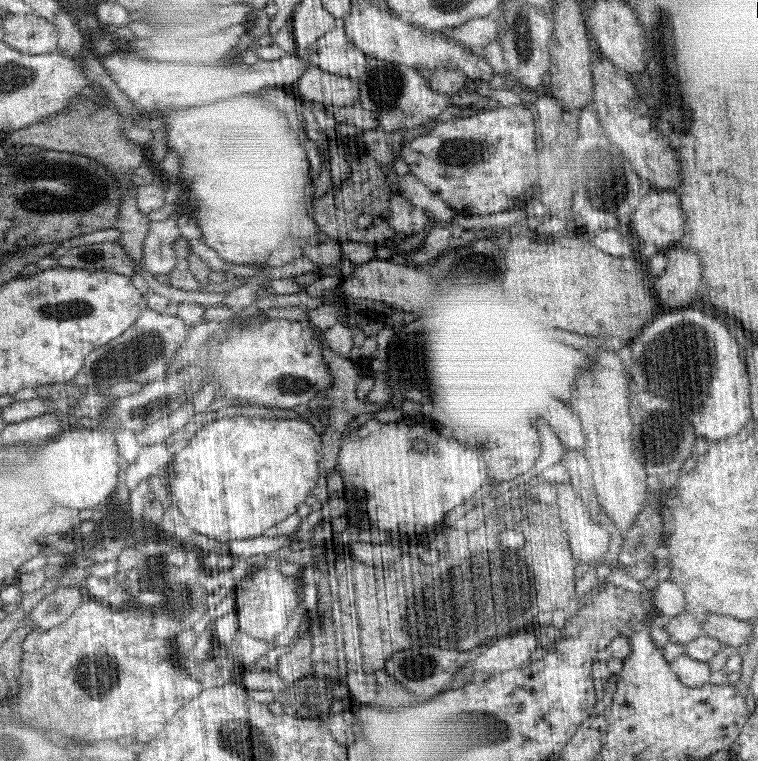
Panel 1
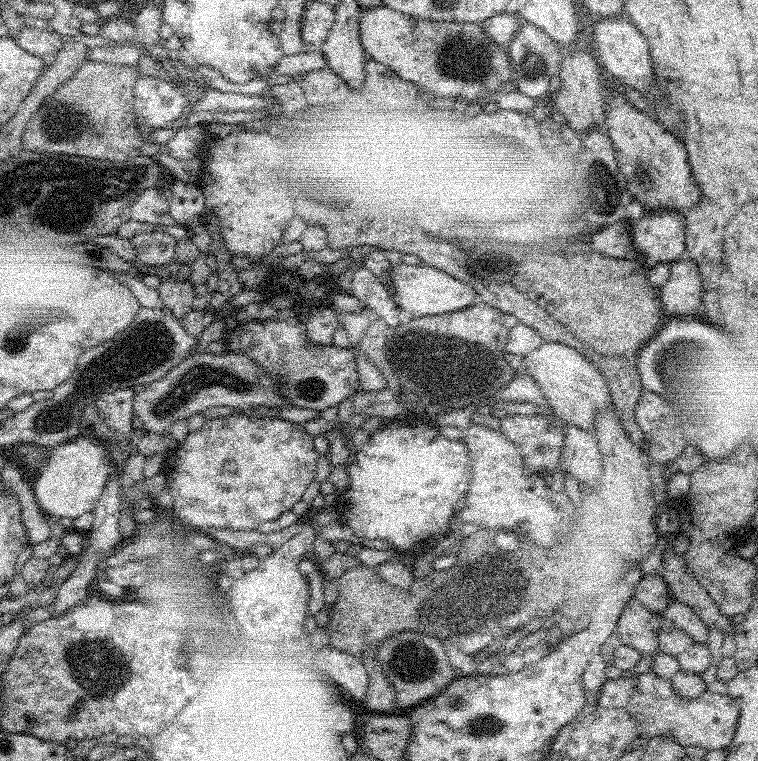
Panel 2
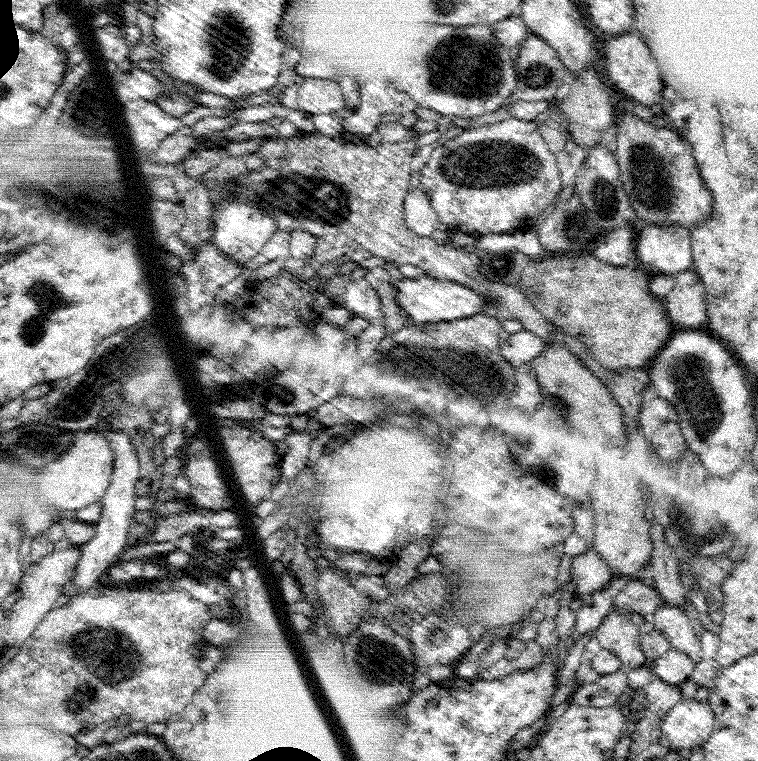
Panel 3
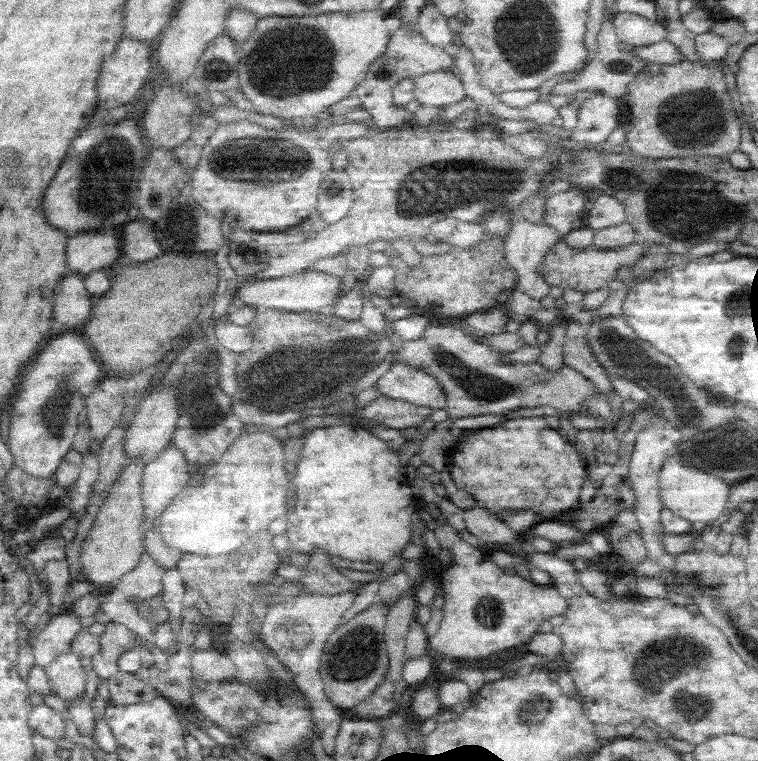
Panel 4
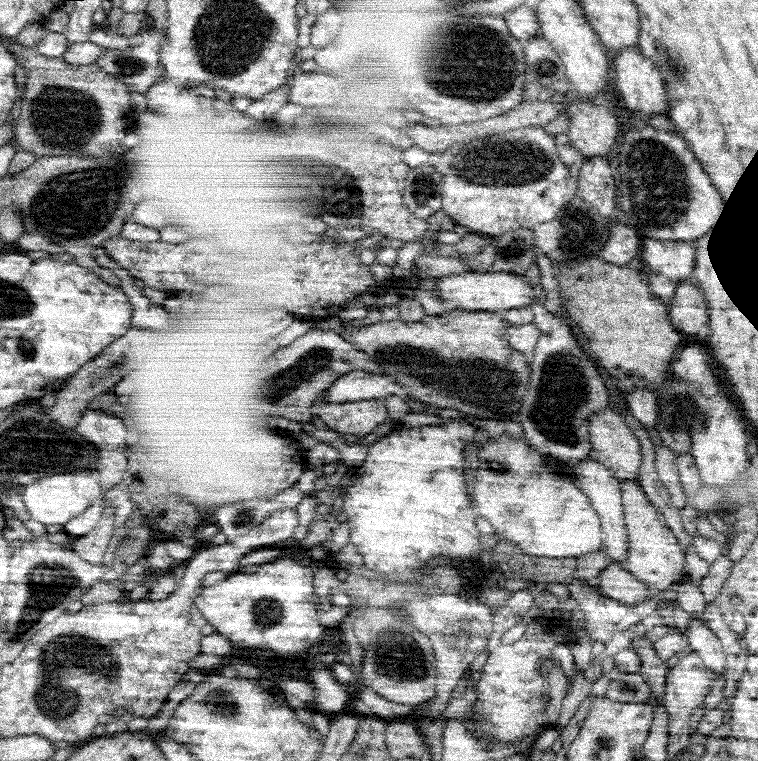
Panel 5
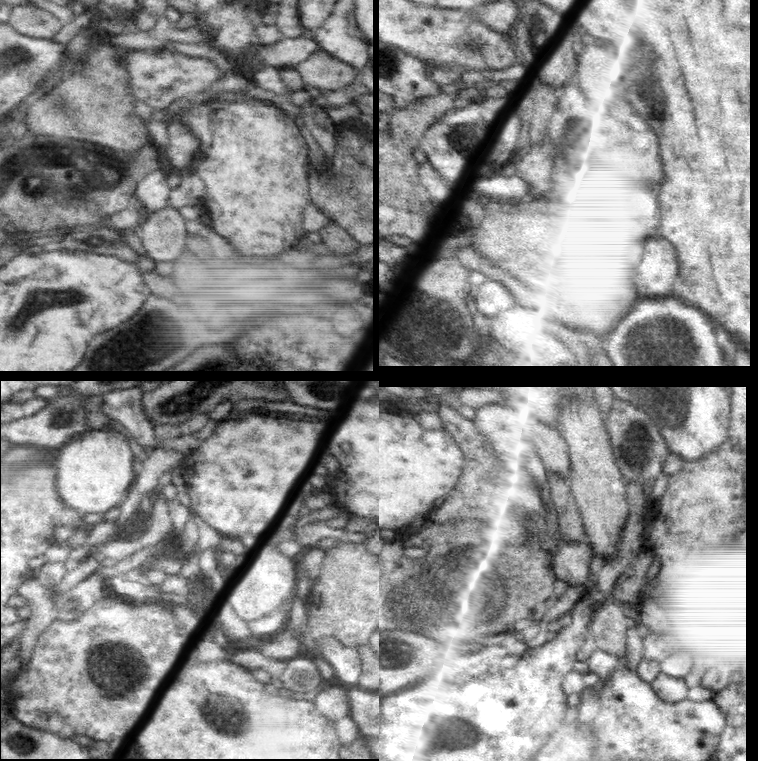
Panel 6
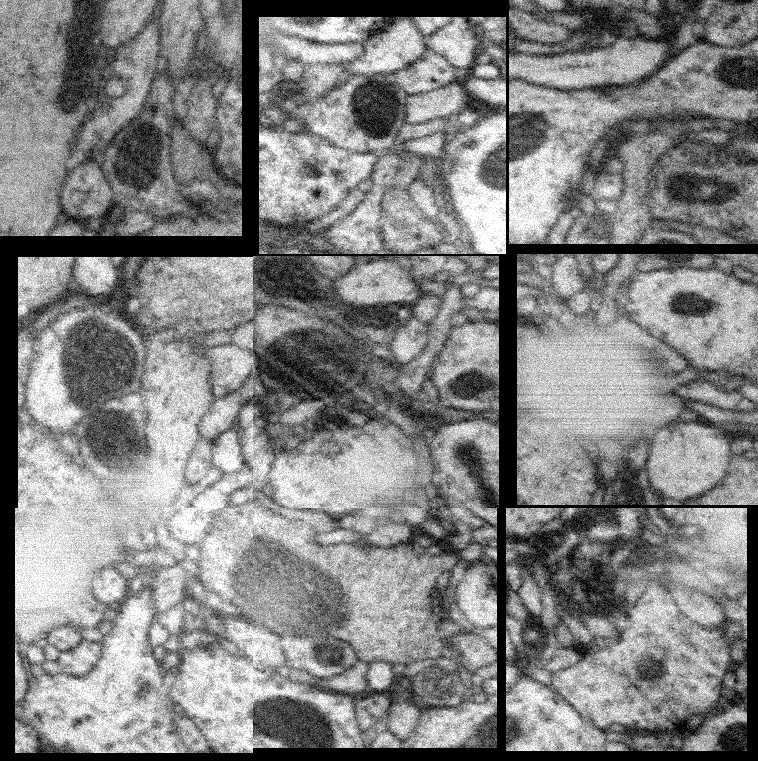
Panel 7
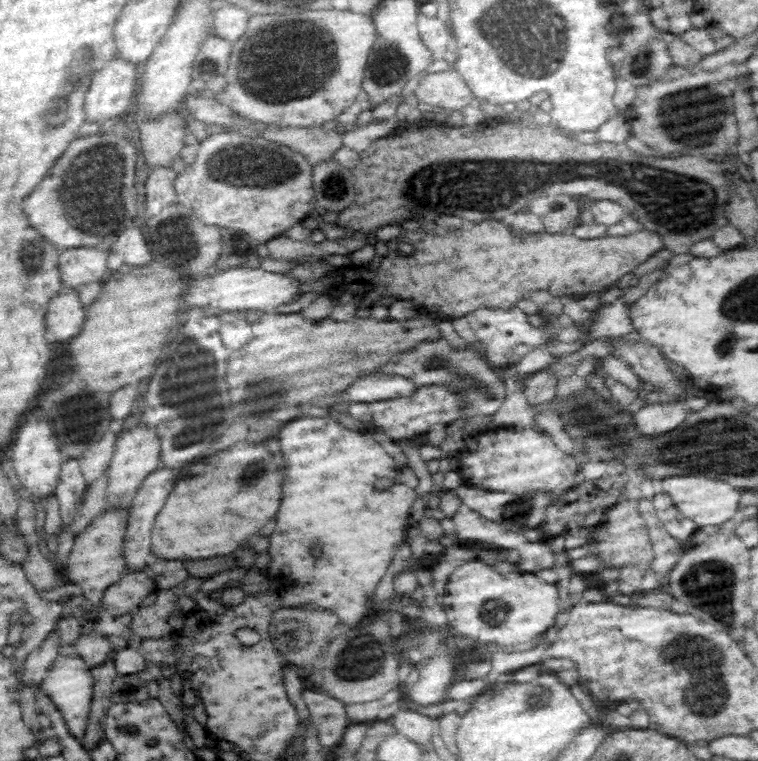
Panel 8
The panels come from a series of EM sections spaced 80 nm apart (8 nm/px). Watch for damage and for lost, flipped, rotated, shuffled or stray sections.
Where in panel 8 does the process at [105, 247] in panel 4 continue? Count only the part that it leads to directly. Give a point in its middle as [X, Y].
[77, 268]

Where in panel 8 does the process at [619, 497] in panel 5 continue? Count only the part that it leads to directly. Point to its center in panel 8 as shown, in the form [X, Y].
[137, 546]

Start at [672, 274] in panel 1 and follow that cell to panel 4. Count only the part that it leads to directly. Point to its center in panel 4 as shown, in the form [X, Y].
[73, 303]

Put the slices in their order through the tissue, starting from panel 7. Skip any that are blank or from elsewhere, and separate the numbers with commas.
7, 1, 6, 2, 3, 4, 5, 8

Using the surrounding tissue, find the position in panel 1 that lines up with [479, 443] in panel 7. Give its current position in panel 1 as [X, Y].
[272, 441]

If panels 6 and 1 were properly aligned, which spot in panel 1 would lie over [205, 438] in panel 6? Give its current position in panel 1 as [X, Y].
[186, 439]

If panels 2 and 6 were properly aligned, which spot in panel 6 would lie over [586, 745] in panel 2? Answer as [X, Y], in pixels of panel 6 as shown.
[563, 755]

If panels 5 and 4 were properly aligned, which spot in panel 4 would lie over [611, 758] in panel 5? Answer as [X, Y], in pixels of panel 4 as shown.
[146, 758]

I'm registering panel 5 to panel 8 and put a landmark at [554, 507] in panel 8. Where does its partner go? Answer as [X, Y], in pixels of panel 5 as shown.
[203, 507]

